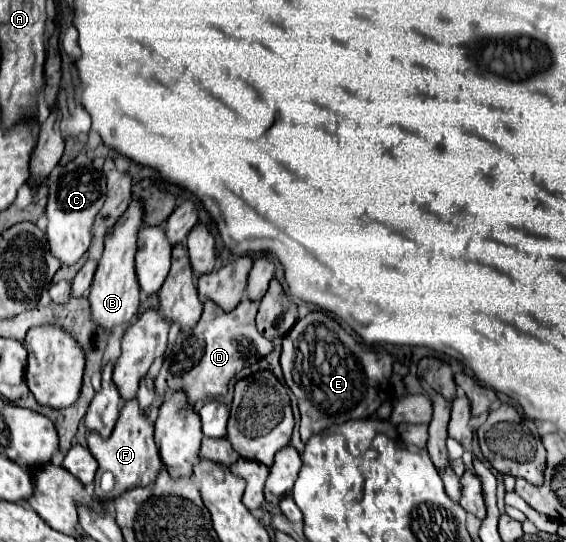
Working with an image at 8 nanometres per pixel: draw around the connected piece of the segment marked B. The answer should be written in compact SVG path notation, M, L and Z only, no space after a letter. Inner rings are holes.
M133 199L119 217L119 221L113 225L113 229L105 235L105 251L101 255L99 267L95 271L95 279L89 293L91 303L91 317L95 323L103 325L105 329L115 329L117 325L123 325L137 317L139 309L139 279L135 271L135 253L137 253L137 233L143 227L145 207L141 199Z

